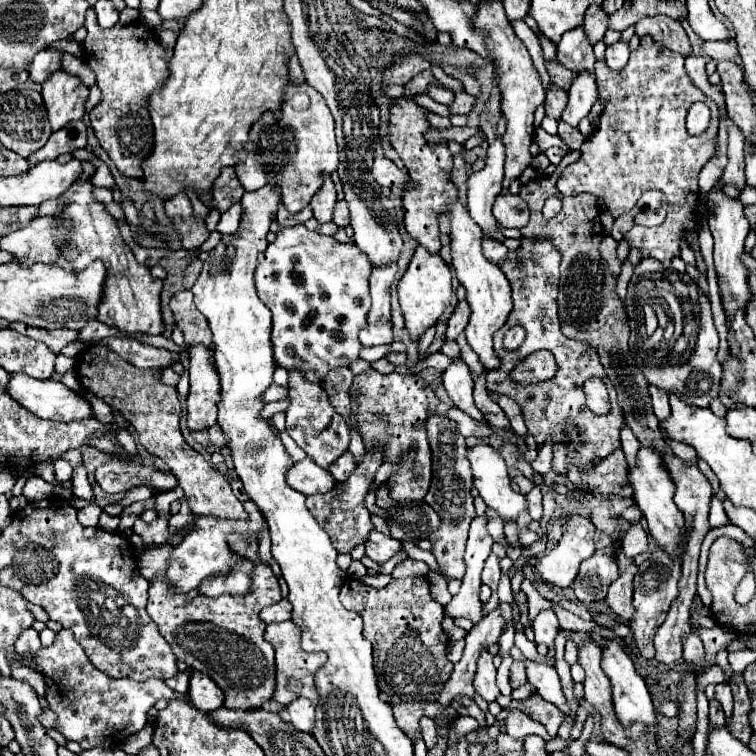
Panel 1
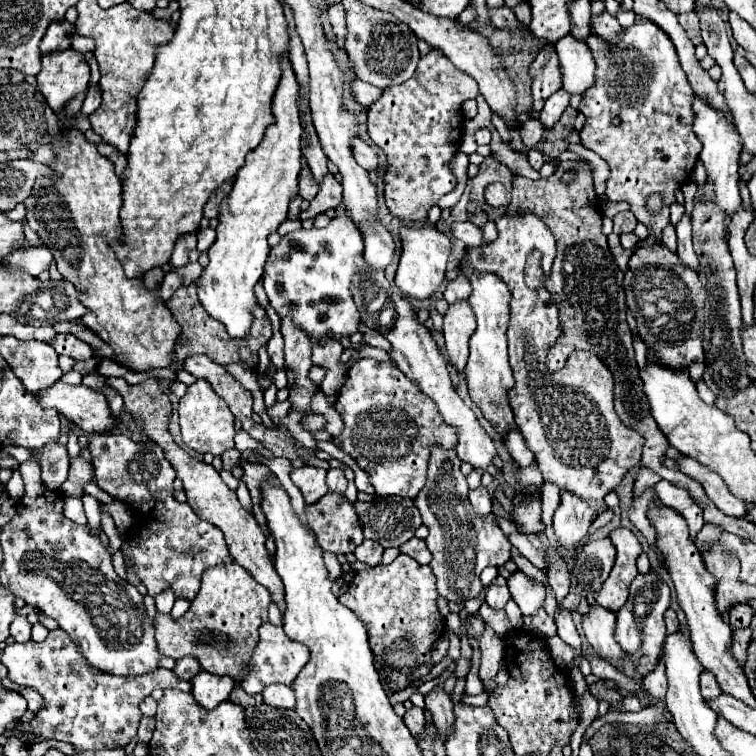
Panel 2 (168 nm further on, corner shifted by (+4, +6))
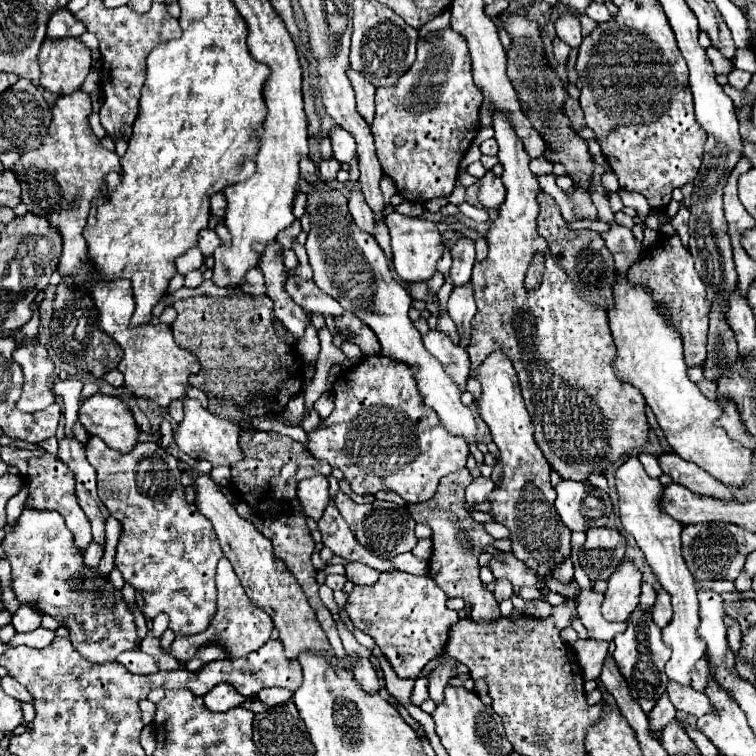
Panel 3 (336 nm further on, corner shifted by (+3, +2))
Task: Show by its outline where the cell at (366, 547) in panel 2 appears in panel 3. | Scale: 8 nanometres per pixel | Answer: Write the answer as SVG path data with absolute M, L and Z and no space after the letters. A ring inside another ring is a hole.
M348 563L346 565L346 577L348 581L352 581L354 585L374 585L376 579L378 579L378 571L376 569L370 569L368 565L362 565L362 563Z

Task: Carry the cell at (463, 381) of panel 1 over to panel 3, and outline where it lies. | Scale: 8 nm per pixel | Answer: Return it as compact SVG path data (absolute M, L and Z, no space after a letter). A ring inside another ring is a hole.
M472 283L454 287L452 293L450 293L450 299L448 299L446 309L448 309L448 315L452 317L452 321L458 327L460 347L466 347L468 345L468 339L470 339L470 321L472 321L472 317L476 313Z

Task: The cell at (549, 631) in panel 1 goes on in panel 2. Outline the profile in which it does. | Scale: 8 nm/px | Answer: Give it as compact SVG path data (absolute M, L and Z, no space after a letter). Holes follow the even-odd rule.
M515 571L515 575L507 581L513 601L519 605L523 615L535 615L545 601L545 587L533 579L529 579L525 573Z

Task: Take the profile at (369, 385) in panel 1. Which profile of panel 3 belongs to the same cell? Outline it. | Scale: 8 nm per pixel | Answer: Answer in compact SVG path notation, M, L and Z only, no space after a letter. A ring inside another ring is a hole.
M382 355L364 357L360 365L344 369L336 377L332 393L334 411L328 419L322 419L312 433L308 433L306 449L312 457L338 467L354 493L366 495L384 489L398 493L406 499L406 503L422 503L434 497L438 481L444 475L466 467L466 457L470 453L466 441L462 437L450 435L446 427L440 425L434 409L424 405L416 383L416 369L412 365Z

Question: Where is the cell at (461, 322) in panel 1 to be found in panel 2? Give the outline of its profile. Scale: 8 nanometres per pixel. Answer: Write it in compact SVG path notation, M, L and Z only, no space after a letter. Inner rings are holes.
M459 273L459 277L455 281L451 281L445 289L445 299L449 303L455 303L455 301L465 301L469 297L471 289L469 289L469 281L465 281L463 273Z

